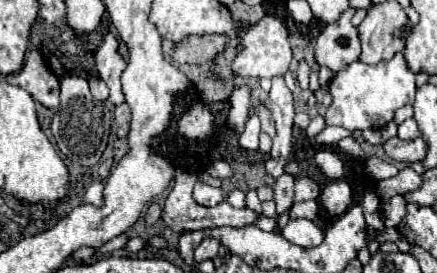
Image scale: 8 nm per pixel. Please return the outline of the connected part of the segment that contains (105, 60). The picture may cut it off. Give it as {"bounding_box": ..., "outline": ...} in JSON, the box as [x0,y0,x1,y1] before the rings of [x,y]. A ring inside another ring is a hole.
{"bounding_box":[96,33,126,105],"outline":[[[114,33],[104,37],[100,49],[96,51],[96,69],[98,69],[99,77],[102,77],[106,81],[106,85],[110,87],[108,101],[112,105],[120,105],[124,101],[120,75],[126,69],[126,61],[118,53],[118,37]]]}

